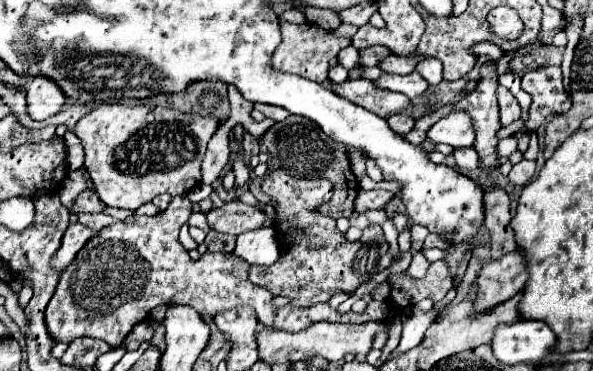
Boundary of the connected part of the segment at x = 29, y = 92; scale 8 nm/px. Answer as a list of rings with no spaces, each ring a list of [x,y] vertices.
[[[36,76],[34,80],[28,80],[26,86],[26,106],[28,116],[32,120],[46,120],[62,110],[66,104],[66,98],[62,98],[62,92],[50,80],[44,76]]]

